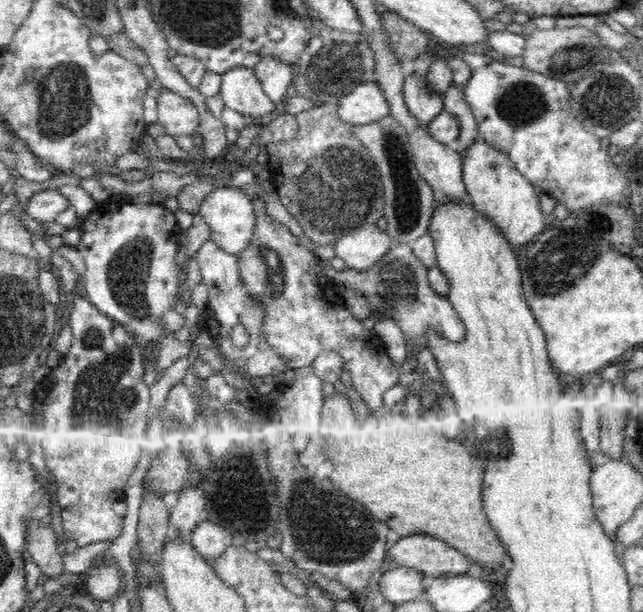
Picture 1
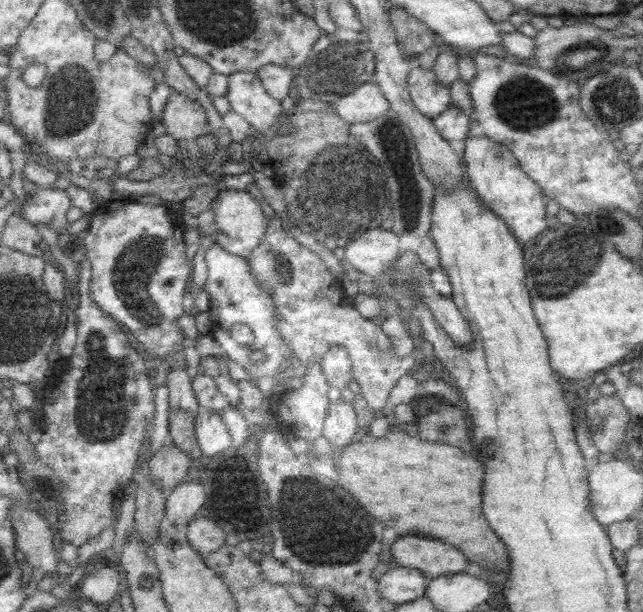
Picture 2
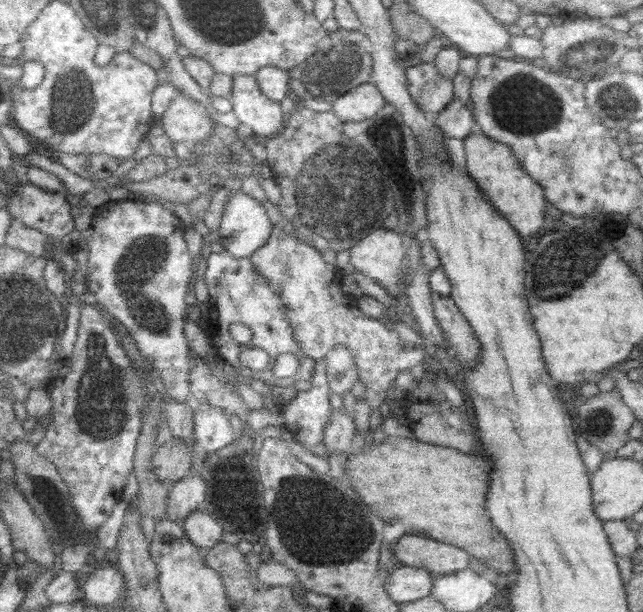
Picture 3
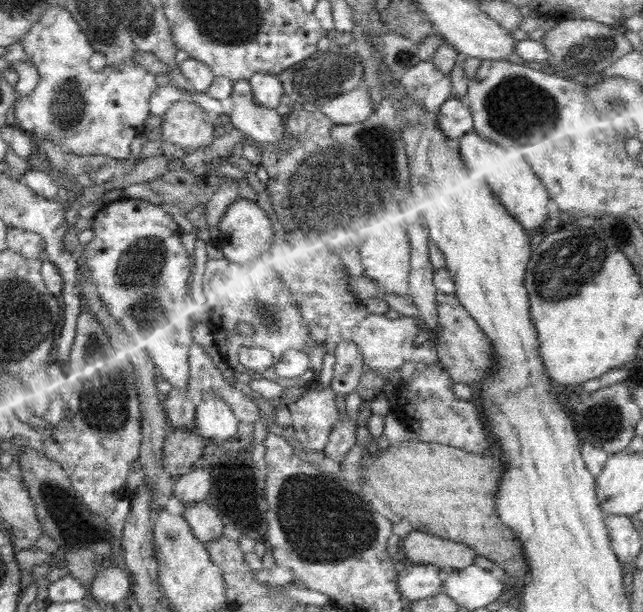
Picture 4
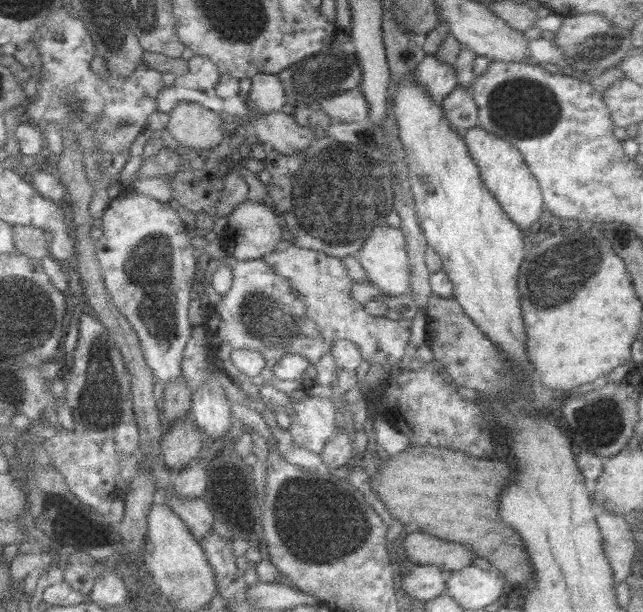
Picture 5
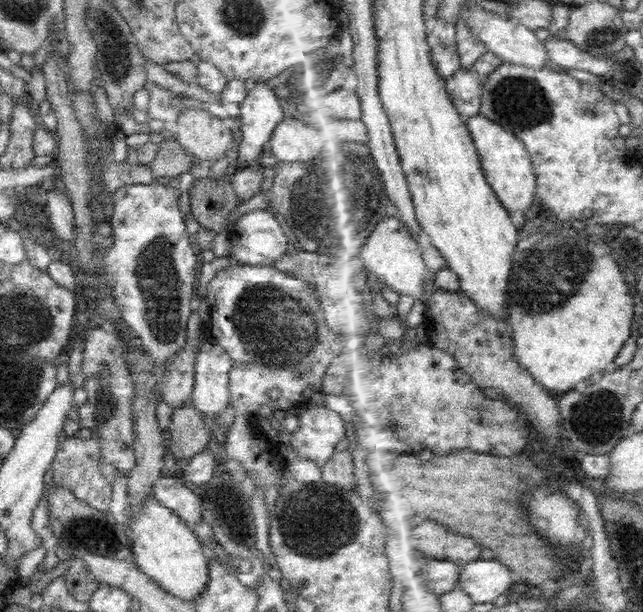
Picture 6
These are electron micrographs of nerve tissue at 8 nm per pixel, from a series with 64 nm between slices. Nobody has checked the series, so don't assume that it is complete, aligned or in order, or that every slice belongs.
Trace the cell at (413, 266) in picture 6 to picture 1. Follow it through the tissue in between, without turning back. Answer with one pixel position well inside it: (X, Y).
(364, 247)

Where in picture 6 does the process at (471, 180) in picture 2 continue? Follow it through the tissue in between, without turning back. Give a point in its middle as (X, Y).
(507, 169)

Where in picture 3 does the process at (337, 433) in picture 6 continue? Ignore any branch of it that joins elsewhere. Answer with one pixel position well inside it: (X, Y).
(308, 415)

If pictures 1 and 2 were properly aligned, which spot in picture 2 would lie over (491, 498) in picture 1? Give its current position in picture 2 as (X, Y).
(486, 498)

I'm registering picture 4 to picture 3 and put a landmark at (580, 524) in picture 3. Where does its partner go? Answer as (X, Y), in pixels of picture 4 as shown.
(584, 522)

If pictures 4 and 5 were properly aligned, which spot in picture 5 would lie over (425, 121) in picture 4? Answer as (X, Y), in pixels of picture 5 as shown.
(429, 119)

